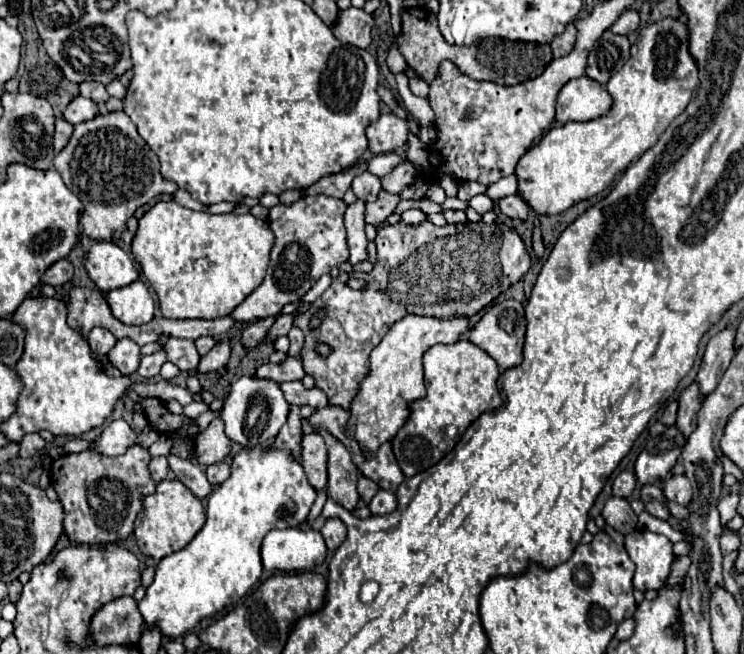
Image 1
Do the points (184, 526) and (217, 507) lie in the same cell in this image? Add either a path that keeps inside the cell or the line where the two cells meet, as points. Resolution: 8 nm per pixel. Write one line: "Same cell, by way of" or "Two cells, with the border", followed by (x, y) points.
Two cells, with the border (162, 559), (172, 555), (172, 553), (176, 553), (176, 551), (180, 551), (180, 549), (184, 549), (194, 539), (198, 531), (205, 525), (205, 508)

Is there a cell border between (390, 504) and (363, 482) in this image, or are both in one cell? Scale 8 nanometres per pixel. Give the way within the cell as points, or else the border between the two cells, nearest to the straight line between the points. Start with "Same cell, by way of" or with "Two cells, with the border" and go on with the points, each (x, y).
Two cells, with the border (367, 505), (368, 503), (370, 503), (370, 501), (374, 498), (374, 495), (378, 493), (378, 491), (381, 488)

